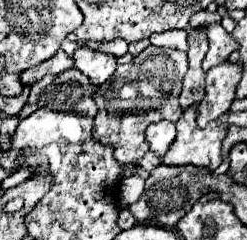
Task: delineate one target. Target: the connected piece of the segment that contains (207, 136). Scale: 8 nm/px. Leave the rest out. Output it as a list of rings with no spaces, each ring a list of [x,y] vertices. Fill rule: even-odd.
[[[189,107],[181,119],[177,121],[177,139],[171,145],[171,149],[161,157],[163,165],[197,165],[207,167],[209,171],[215,171],[221,165],[221,143],[227,135],[227,125],[217,125],[215,121],[209,123],[205,129],[199,129],[195,123],[197,107]]]

